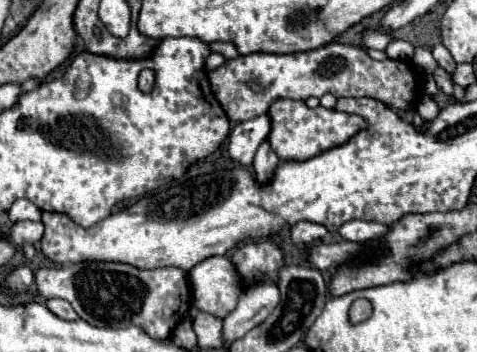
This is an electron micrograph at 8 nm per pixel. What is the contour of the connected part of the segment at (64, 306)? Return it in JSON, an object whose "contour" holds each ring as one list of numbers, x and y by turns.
{"contour":[[47,299,47,307,61,319,67,319,67,321,73,321,77,319,79,315,75,313,75,309,65,301,65,299]]}

